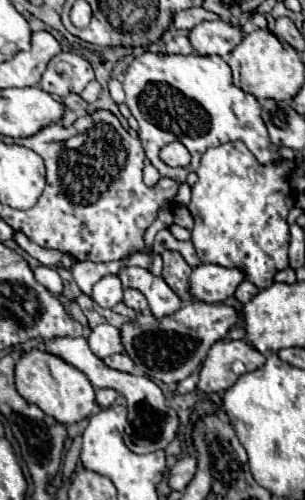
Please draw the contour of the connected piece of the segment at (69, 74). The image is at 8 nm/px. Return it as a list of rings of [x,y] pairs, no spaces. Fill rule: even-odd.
[[[61,51],[49,61],[41,79],[41,89],[55,97],[65,97],[69,93],[83,93],[87,83],[93,79],[95,71],[87,59]]]

